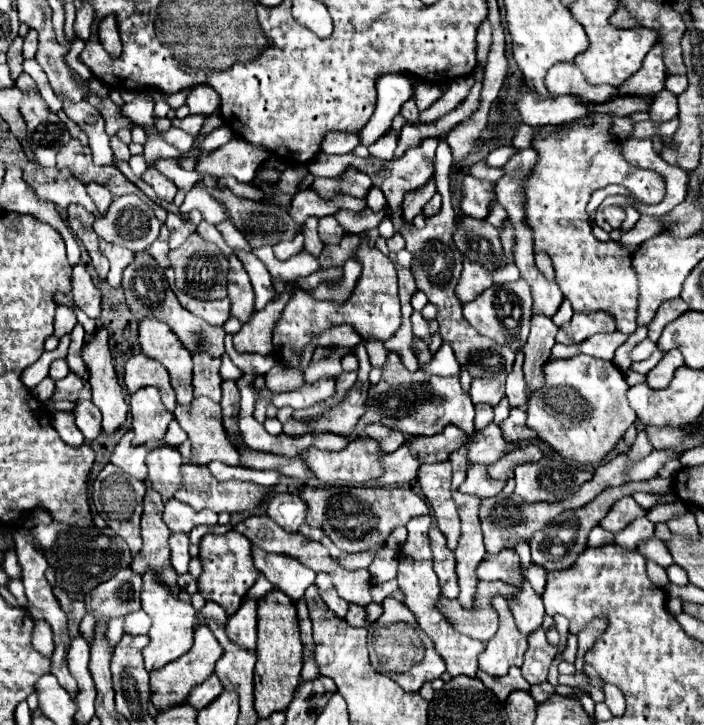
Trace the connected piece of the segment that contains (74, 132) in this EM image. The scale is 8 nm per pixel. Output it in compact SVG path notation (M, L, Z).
M61 109L58 113L58 116L62 120L65 130L67 130L72 138L80 140L83 145L88 144L88 137L83 132L80 127L70 120L67 116L64 118L64 111Z

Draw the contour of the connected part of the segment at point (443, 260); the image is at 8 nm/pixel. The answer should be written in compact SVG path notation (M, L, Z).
M440 140L438 150L436 150L436 188L442 194L442 210L432 216L422 230L412 226L412 222L404 222L402 236L406 238L406 250L412 252L414 262L412 262L412 274L416 278L418 290L422 290L428 300L436 306L438 304L438 326L440 326L440 336L442 342L450 342L456 360L460 366L464 366L472 378L498 378L504 380L508 372L512 372L514 364L514 354L508 346L500 346L490 338L480 336L472 326L464 320L462 316L462 306L460 300L454 294L454 286L462 274L462 254L458 252L452 232L456 232L456 212L450 204L450 166L452 166L452 152L448 148L446 140Z

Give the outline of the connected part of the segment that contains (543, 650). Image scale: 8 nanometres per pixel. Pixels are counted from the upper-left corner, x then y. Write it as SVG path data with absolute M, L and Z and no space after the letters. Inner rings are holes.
M536 630L528 636L528 650L522 664L522 676L530 684L540 684L548 676L548 668L554 660L554 646L548 644L544 630Z

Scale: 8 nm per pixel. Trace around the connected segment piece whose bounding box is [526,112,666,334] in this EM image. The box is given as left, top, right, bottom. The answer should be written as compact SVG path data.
M592 112L594 118L592 126L584 126L580 122L572 122L550 134L546 138L534 140L534 150L538 152L538 164L534 172L526 180L526 214L528 224L534 232L534 250L546 252L552 258L556 270L556 282L564 298L572 302L574 312L608 312L616 320L616 330L624 334L632 334L636 330L636 306L638 306L638 280L630 264L630 252L618 242L600 242L592 236L590 222L586 218L586 204L598 188L608 184L622 184L628 192L644 202L644 204L658 204L666 194L666 182L660 174L652 170L642 170L628 164L620 152L620 146L610 136L610 114Z

